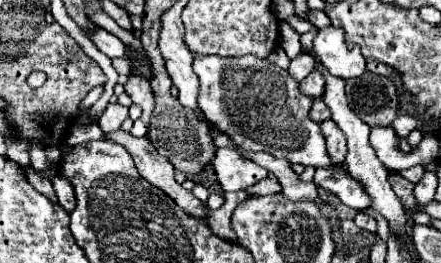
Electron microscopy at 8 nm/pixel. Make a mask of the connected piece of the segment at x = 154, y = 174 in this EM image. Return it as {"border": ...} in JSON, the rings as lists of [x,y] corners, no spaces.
{"border":[[[116,130],[116,132],[108,132],[104,134],[108,140],[124,146],[128,150],[128,154],[132,156],[138,174],[148,180],[150,184],[158,186],[160,190],[164,190],[180,208],[184,208],[190,216],[194,218],[202,218],[206,220],[206,206],[194,198],[192,192],[184,190],[176,180],[174,180],[174,170],[172,164],[168,162],[168,158],[160,156],[154,146],[150,144],[148,138],[134,138],[130,132],[124,130]]]}

